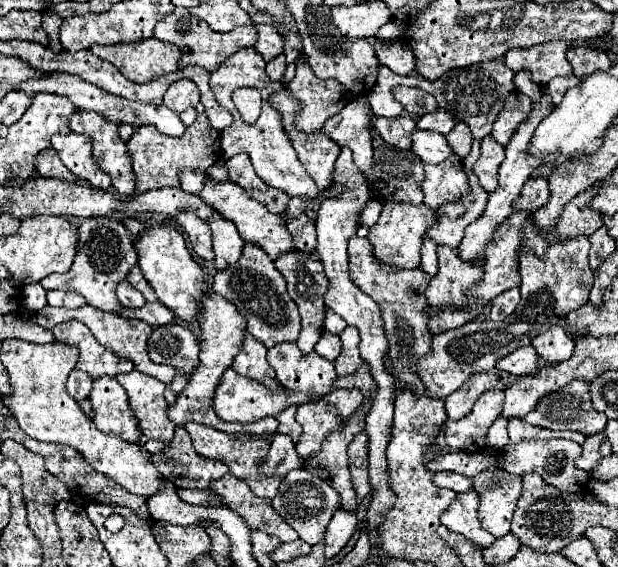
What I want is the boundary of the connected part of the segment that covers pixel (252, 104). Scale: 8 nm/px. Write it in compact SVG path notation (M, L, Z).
M239 88L233 94L234 102L243 104L242 119L245 123L255 123L261 111L261 97L257 93L257 89L253 88Z

